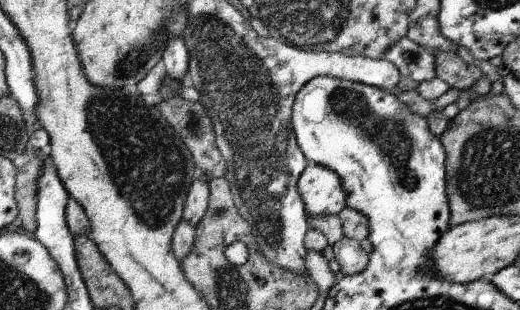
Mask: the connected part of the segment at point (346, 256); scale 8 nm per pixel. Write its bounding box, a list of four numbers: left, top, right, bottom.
[331,236,369,276]

